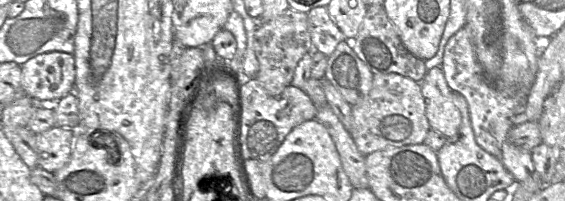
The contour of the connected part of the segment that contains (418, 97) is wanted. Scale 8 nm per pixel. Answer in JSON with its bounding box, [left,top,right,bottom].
[350,73,431,156]

